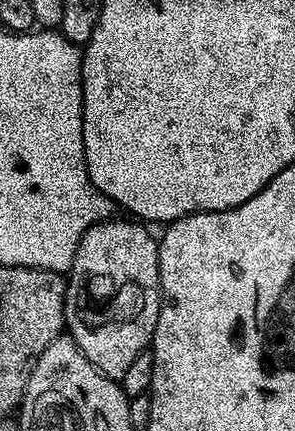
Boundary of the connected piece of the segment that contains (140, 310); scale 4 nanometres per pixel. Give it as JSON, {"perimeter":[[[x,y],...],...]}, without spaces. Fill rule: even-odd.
{"perimeter":[[[114,217],[105,223],[92,225],[92,229],[88,229],[88,233],[84,233],[84,237],[76,249],[74,264],[70,266],[66,279],[66,327],[68,328],[68,335],[74,339],[75,345],[83,351],[84,357],[95,366],[96,370],[101,371],[102,374],[112,380],[121,381],[124,373],[132,365],[132,361],[136,361],[136,357],[140,357],[140,353],[151,346],[156,321],[160,313],[160,305],[162,304],[162,286],[158,280],[158,239],[155,236],[150,236],[145,231],[147,228],[141,222],[129,221],[130,223],[125,223],[124,220],[118,218]]]}

